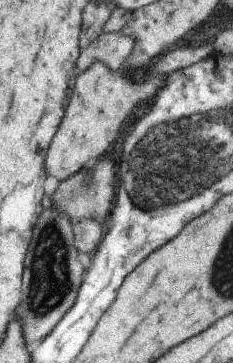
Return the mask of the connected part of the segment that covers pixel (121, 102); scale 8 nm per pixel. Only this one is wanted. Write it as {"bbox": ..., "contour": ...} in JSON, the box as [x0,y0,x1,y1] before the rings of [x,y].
{"bbox":[45,62,170,181],"contour":[[[93,62],[93,65],[85,73],[81,73],[75,81],[69,99],[69,111],[65,107],[61,125],[53,135],[45,155],[45,173],[49,177],[55,177],[57,181],[66,180],[86,164],[105,155],[105,149],[117,139],[121,123],[131,113],[131,109],[141,99],[154,96],[159,88],[165,86],[169,75],[170,73],[159,73],[137,84],[133,83],[127,73],[116,74],[103,62]]]}

